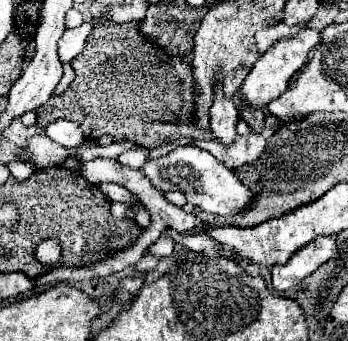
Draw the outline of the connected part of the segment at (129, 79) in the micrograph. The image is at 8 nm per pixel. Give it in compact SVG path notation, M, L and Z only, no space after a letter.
M139 22L131 24L95 24L87 42L85 50L71 60L75 70L75 80L61 96L53 96L41 110L37 110L37 124L45 128L53 120L65 118L77 122L81 126L87 140L97 136L113 136L115 142L119 140L133 140L145 148L157 148L167 142L175 142L181 138L199 138L199 140L213 140L209 130L197 130L193 122L189 122L189 110L193 110L193 76L189 74L189 64L183 58L171 58L161 52L157 46L141 38L137 30Z

